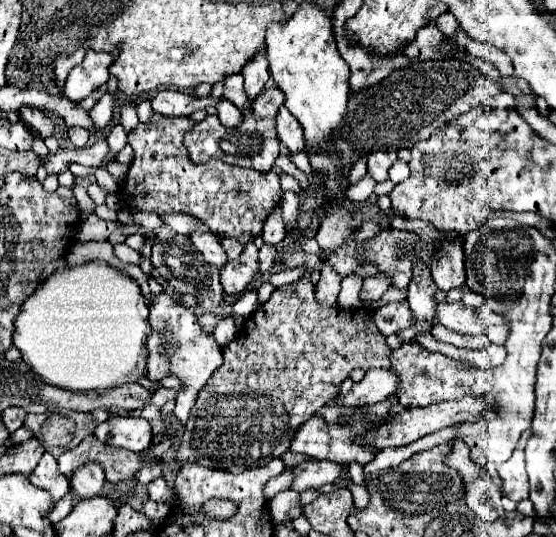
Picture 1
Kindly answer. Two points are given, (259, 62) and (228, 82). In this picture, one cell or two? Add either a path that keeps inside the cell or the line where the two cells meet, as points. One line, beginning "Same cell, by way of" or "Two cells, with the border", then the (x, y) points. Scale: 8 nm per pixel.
Two cells, with the border (240, 74), (240, 76), (242, 76), (242, 78), (244, 79), (245, 93), (247, 94), (247, 97), (250, 100)

